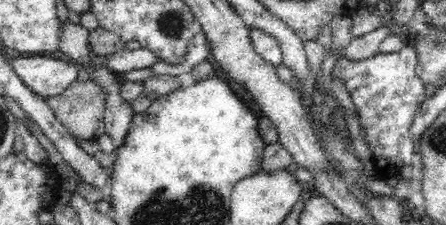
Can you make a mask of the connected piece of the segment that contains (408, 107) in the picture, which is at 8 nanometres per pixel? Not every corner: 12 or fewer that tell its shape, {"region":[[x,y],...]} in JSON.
{"region":[[411,43],[332,77],[353,99],[379,179],[416,159],[411,125],[426,100]]}

